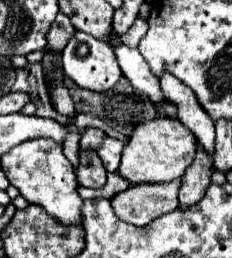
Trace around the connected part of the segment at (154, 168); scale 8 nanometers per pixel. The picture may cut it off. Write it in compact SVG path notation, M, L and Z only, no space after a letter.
M154 119L148 123L140 123L130 135L124 151L122 163L118 167L118 175L130 181L130 185L140 183L168 183L180 179L184 171L192 163L192 155L196 155L196 137L176 119Z

